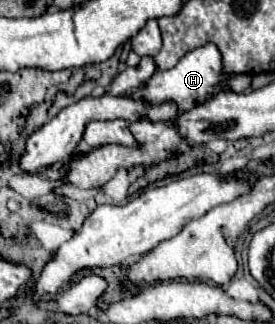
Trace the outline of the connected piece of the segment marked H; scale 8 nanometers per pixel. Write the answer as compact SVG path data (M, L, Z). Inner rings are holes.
M208 42L192 52L188 52L186 56L180 58L180 62L170 68L170 70L156 70L152 74L152 78L148 80L148 84L136 88L134 92L128 92L126 96L132 100L140 100L146 102L150 106L160 106L164 102L174 102L178 108L178 114L184 114L188 110L192 110L196 104L208 102L210 98L214 98L214 94L222 92L222 84L226 84L228 80L236 78L238 74L228 74L224 70L224 62L222 62L222 54L218 50L216 44Z

